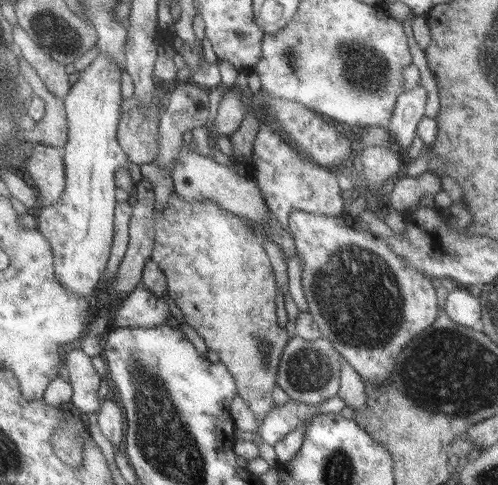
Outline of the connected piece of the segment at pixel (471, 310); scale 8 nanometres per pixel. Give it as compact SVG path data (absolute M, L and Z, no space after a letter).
M459 286L447 294L443 308L445 308L443 312L455 324L465 326L465 328L473 328L481 320L481 304L479 304L479 300L469 290L463 290L463 288L459 290Z

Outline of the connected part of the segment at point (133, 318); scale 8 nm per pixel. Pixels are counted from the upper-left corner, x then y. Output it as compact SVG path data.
M139 286L119 302L119 308L113 314L113 324L117 328L153 328L171 322L165 300Z

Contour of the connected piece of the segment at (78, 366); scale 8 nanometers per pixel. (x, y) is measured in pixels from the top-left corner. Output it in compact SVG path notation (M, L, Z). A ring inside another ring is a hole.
M71 350L63 362L67 370L67 384L71 386L73 408L85 416L99 412L101 404L97 400L97 390L101 378L91 366L91 358L81 350Z

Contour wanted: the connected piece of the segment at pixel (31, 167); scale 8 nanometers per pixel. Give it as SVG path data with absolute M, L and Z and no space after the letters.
M35 144L27 160L27 174L37 190L37 208L51 206L65 190L65 164L63 150Z

